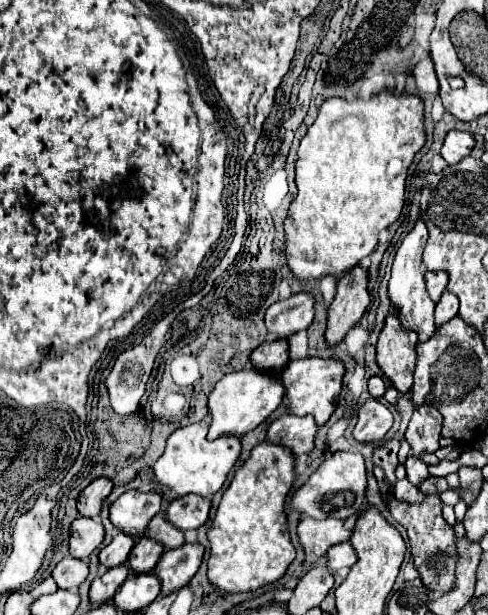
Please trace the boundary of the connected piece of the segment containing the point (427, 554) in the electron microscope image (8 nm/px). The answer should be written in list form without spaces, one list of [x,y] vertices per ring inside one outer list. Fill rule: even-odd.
[[[392,492],[386,494],[388,498],[388,508],[392,516],[408,530],[410,538],[410,552],[412,552],[412,562],[416,570],[420,572],[420,578],[424,586],[430,592],[440,592],[448,594],[454,584],[456,584],[456,562],[458,562],[458,550],[456,550],[456,534],[454,528],[442,518],[442,508],[438,496],[426,496],[422,504],[406,504],[396,500]],[[436,548],[436,552],[434,552]]]

